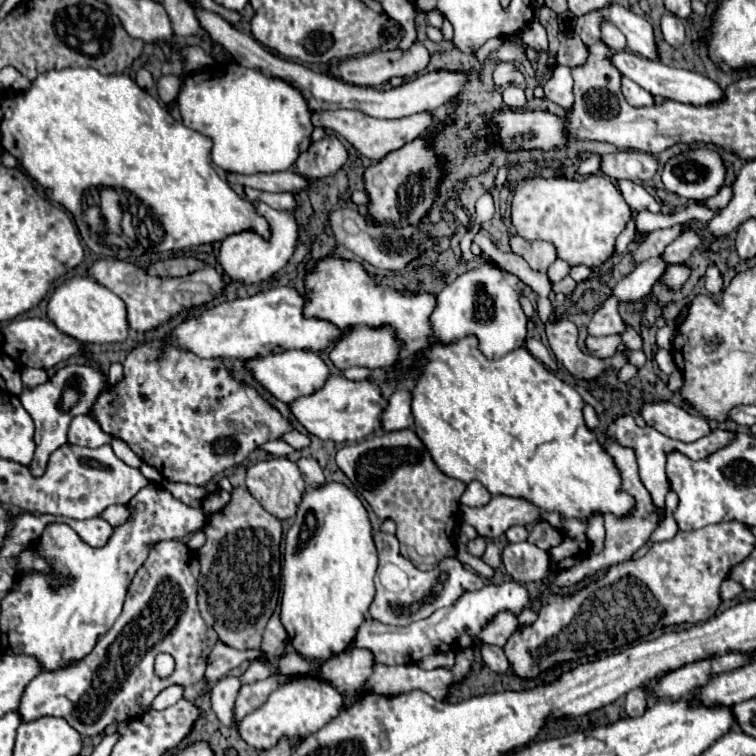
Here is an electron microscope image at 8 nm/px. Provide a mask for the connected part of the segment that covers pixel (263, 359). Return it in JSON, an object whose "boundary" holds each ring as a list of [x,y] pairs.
{"boundary":[[[280,350],[272,352],[268,356],[256,356],[242,360],[244,370],[250,374],[252,380],[256,380],[264,390],[268,390],[272,396],[276,396],[282,402],[292,402],[296,396],[312,394],[330,374],[330,368],[326,362],[320,360],[318,354],[310,350]]]}

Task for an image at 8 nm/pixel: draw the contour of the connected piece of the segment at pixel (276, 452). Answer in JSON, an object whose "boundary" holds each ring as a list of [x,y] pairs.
{"boundary":[[[272,440],[272,442],[266,442],[260,446],[260,450],[272,454],[272,456],[288,456],[290,452],[294,452],[294,448],[290,448],[286,442],[282,440]]]}

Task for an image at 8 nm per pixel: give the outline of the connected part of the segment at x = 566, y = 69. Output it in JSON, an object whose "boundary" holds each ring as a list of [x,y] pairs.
{"boundary":[[[558,66],[558,86],[556,86],[556,68],[553,69],[551,77],[545,83],[545,96],[564,108],[566,112],[572,112],[574,108],[574,94],[572,94],[572,68],[570,66]]]}

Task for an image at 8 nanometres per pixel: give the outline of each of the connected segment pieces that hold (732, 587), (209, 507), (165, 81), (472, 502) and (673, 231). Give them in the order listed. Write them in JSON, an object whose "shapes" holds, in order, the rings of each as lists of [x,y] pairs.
{"shapes":[[[[732,578],[724,580],[724,584],[722,584],[722,600],[734,600],[734,598],[738,598],[742,594],[744,594],[744,586],[740,582],[736,582]]],[[[217,491],[215,494],[209,494],[202,502],[202,510],[206,516],[216,511],[222,510],[230,501],[231,495],[226,491]]],[[[163,75],[158,80],[157,87],[160,99],[169,104],[177,97],[180,81],[175,75]]],[[[470,482],[466,486],[466,492],[462,494],[460,502],[464,506],[478,506],[480,508],[480,506],[486,506],[490,502],[490,498],[492,498],[492,494],[480,482]]],[[[676,224],[672,228],[664,228],[664,230],[656,230],[656,232],[650,232],[644,242],[632,252],[632,262],[634,264],[640,264],[644,260],[648,260],[650,256],[658,256],[664,252],[664,248],[668,244],[672,244],[678,236],[682,234],[682,224]]]]}

